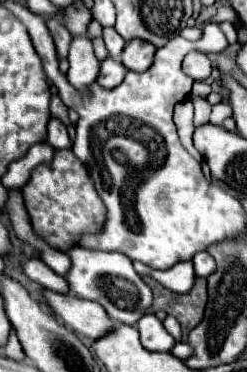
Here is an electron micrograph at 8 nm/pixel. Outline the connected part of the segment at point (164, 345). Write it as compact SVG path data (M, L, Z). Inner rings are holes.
M147 312L145 316L141 316L141 320L135 326L139 330L141 344L147 350L153 350L153 352L171 352L171 348L175 346L173 336L165 332L161 320L155 314Z

